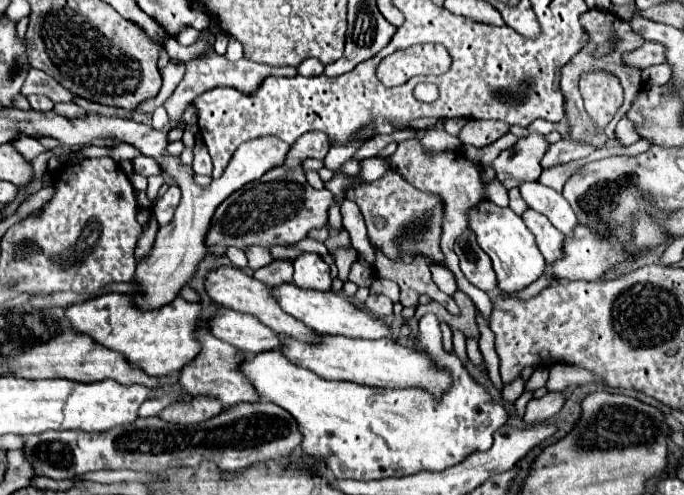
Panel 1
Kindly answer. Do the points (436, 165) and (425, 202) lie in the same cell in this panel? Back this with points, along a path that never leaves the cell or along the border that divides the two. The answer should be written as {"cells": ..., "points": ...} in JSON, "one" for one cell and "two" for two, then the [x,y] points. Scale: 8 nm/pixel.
{"cells":"two","points":[[389,169],[400,173],[403,179],[413,185],[414,188],[441,196],[445,208],[441,249],[445,254],[446,267]]}

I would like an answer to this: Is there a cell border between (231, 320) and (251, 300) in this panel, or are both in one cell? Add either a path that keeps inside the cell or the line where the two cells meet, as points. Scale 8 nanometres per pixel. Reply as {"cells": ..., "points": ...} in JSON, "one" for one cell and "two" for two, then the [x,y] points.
{"cells":"two","points":[[221,307],[225,306],[226,308],[233,309],[233,311],[254,315],[263,325],[272,329],[275,333],[280,333],[284,336]]}

